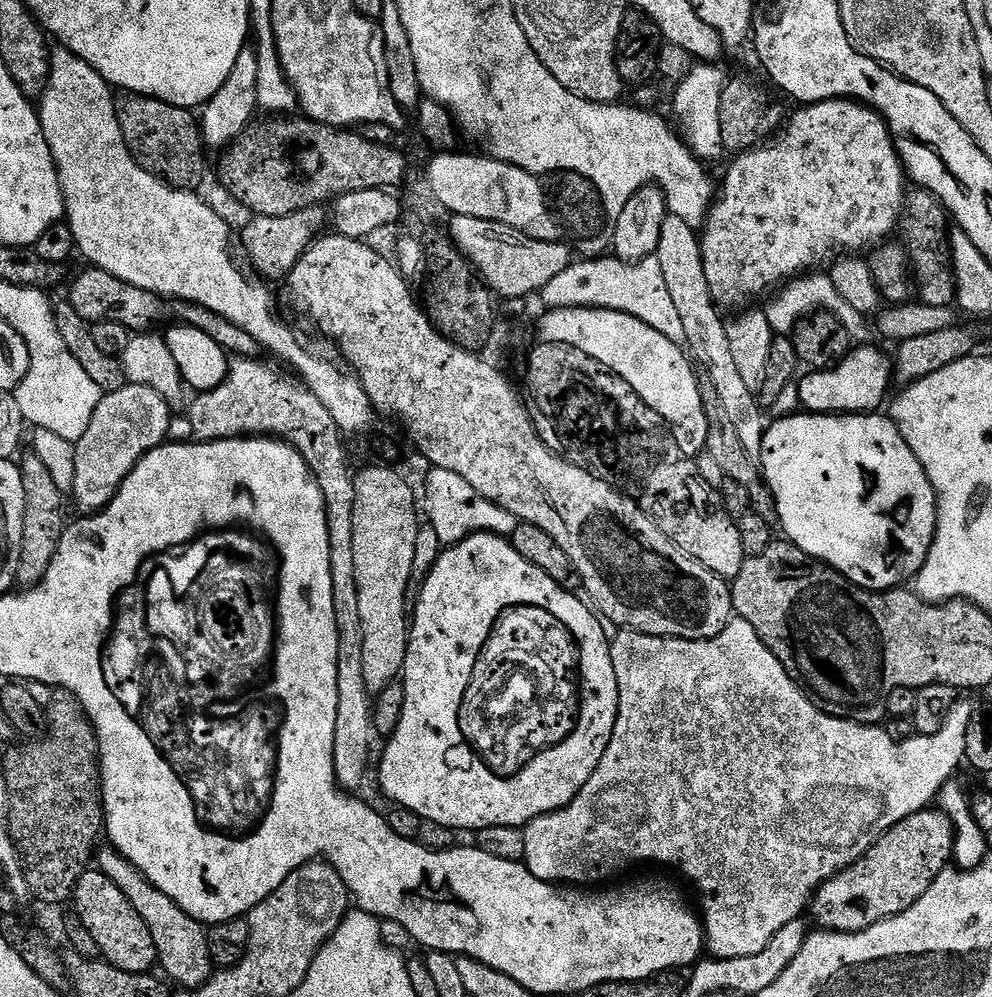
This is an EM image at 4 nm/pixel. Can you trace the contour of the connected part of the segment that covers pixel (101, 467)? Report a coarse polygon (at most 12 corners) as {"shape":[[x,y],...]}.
{"shape":[[150,386],[101,395],[75,441],[71,495],[95,514],[173,413]]}

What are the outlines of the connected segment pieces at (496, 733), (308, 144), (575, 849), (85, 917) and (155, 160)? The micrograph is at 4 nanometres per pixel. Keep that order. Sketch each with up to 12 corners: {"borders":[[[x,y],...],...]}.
{"borders":[[[496,664],[458,706],[462,746],[516,779],[576,736],[584,664]],[[272,118],[223,149],[222,186],[253,216],[395,189],[392,144]],[[745,620],[620,630],[606,754],[524,825],[762,954],[965,763],[822,711]],[[99,870],[76,883],[79,927],[118,970],[157,967],[154,938]],[[121,91],[118,126],[133,158],[194,190],[206,145],[187,108]]]}

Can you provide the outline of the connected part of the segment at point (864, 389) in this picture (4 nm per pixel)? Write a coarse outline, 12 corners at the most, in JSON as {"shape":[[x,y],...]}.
{"shape":[[876,348],[799,381],[803,411],[872,414],[894,364]]}

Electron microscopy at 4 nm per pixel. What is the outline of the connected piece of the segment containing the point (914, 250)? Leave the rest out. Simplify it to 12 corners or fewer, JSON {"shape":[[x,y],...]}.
{"shape":[[932,192],[904,202],[902,244],[919,303],[956,304],[950,213]]}

